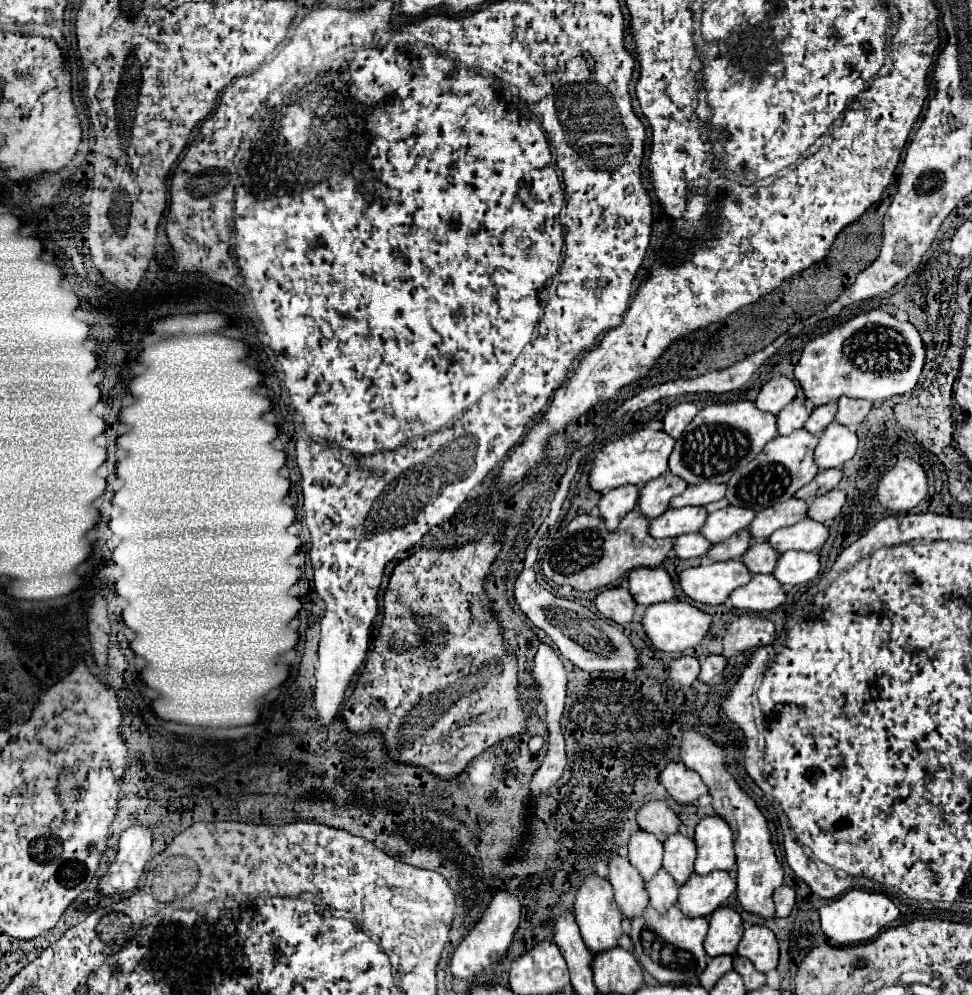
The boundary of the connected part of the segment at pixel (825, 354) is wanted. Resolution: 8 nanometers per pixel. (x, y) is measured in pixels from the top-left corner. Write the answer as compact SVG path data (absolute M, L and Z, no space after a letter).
M870 310L810 340L794 368L794 378L814 406L836 402L840 396L878 402L910 392L922 372L924 356L922 338L910 322L900 322L882 310Z

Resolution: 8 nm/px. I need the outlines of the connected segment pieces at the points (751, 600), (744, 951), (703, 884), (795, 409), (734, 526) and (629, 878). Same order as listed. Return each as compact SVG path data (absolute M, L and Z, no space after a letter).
M754 574L752 580L736 588L730 594L730 602L734 608L750 610L750 612L770 612L776 610L786 600L782 584L776 582L772 574Z
M766 926L748 928L738 944L736 954L748 958L760 972L774 970L778 964L778 942L774 932Z
M716 870L708 876L692 874L690 880L680 888L678 908L688 918L710 916L734 890L736 882L728 872Z
M798 400L790 402L788 406L784 406L784 410L780 410L780 414L776 416L776 424L778 424L778 434L780 436L786 436L786 434L792 434L794 430L802 428L804 422L808 420L810 412L806 410L806 406Z
M726 506L722 510L716 510L712 514L708 514L708 522L704 522L704 526L700 528L700 534L716 544L726 540L728 536L744 530L750 526L754 518L754 512L748 508L736 508L736 506Z
M616 856L608 862L610 884L614 888L614 900L622 914L634 918L640 916L648 906L648 892L638 870L628 862L626 856Z

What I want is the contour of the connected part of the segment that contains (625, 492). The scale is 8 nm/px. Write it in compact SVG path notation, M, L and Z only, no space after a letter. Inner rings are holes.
M632 484L618 486L618 488L612 488L602 494L602 498L598 502L598 510L600 510L600 518L604 520L608 530L616 530L618 522L636 506L638 494L640 494L638 488Z

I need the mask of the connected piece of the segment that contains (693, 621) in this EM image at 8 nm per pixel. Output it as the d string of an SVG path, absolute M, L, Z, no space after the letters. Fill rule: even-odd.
M678 600L652 604L646 608L646 612L642 616L642 628L644 628L646 636L650 638L652 646L662 652L684 652L688 648L698 646L700 640L706 636L710 622L712 622L710 614L698 610L696 606L692 606L688 602L678 602Z

